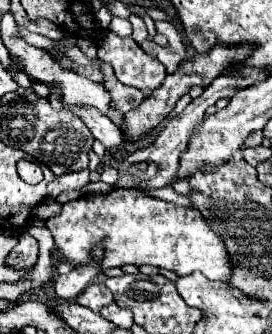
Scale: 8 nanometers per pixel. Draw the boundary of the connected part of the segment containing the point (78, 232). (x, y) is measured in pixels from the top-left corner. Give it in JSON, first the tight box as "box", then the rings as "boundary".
{"box":[45,190,233,286],"boundary":[[[113,190],[63,204],[61,214],[49,218],[45,224],[55,238],[55,248],[61,258],[73,264],[89,262],[91,246],[101,242],[105,248],[103,270],[123,264],[151,264],[173,270],[179,276],[201,272],[209,280],[227,282],[227,286],[231,286],[233,264],[231,258],[227,258],[223,238],[207,226],[195,208],[181,208],[137,190]]]}

